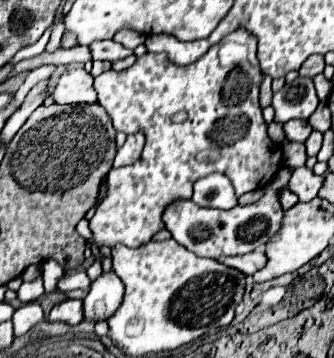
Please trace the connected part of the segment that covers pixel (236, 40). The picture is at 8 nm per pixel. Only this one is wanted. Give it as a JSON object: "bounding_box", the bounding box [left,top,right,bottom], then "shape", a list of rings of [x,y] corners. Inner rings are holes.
{"bounding_box":[87,29,283,247],"shape":[[[237,29],[191,65],[179,67],[167,61],[163,53],[147,53],[125,71],[105,71],[95,77],[93,85],[97,101],[105,107],[116,131],[135,133],[143,129],[147,141],[141,157],[131,167],[109,171],[109,191],[89,221],[93,241],[87,241],[87,247],[115,247],[117,243],[141,247],[149,243],[157,231],[165,229],[163,211],[167,205],[177,199],[191,199],[193,183],[211,173],[227,175],[237,197],[271,183],[283,165],[283,151],[267,135],[267,123],[259,105],[259,85],[263,73],[255,61],[255,51],[255,37],[251,37],[245,29]]]}

